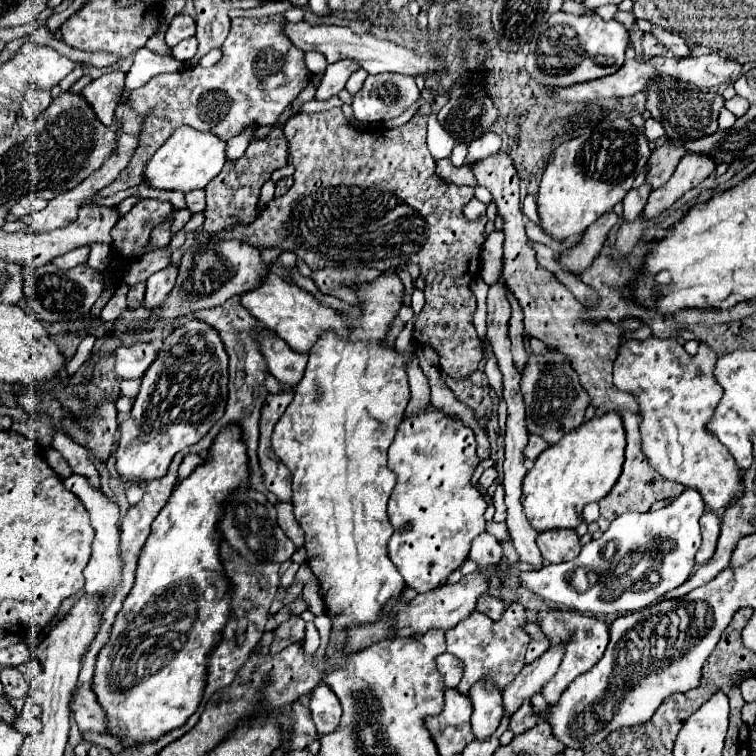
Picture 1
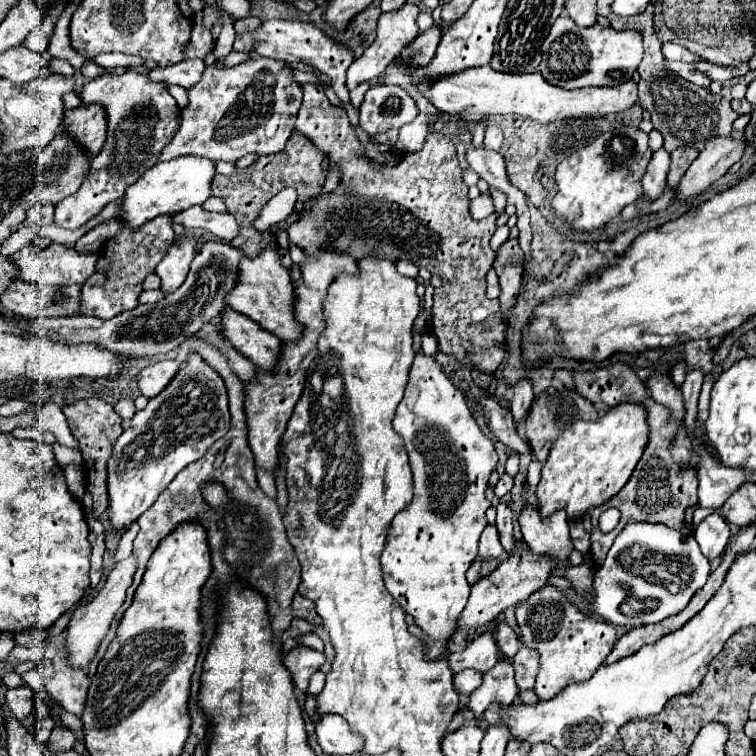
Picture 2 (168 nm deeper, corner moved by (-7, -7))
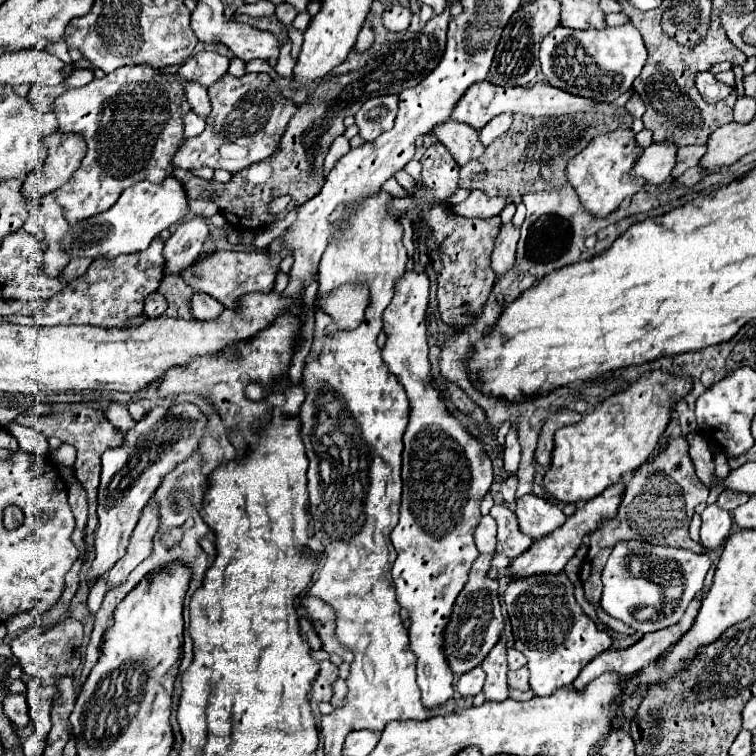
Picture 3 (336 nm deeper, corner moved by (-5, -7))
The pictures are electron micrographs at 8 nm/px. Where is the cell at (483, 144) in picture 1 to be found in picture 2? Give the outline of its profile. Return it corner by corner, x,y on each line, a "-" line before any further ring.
487,125
487,129
485,129
485,141
483,141
483,145
487,147
487,149
493,149
493,151
499,151
499,147
501,147
501,141
503,141
503,131
497,127
497,125

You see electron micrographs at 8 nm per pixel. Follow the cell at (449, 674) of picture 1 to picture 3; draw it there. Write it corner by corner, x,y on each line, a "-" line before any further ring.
475,667
475,669
457,677
457,691
461,695
475,697
483,689
483,683
485,683
485,673
481,667

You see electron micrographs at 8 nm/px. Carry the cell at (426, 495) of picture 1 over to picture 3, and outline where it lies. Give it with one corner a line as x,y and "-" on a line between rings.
405,273
403,281
395,287
395,297
391,305
383,313
385,333
389,335
383,347
383,361
399,377
409,397
409,425
403,435
403,501
401,501
401,517
397,527
391,531
391,543
397,551
397,559
393,563
391,575
397,591
397,603
409,613
409,641
411,651
417,657
417,683
421,689
421,701
427,707
435,707
453,697
453,671
447,663
443,645
445,645
445,629
459,597
461,589
467,583
467,573
473,561
479,557
479,551
473,543
473,533
481,521
479,503
491,487
493,481
493,465
487,457
483,445
471,437
461,421
447,409
441,391
435,387
435,377
431,373
429,347
425,335
425,311
429,301
429,279
425,273

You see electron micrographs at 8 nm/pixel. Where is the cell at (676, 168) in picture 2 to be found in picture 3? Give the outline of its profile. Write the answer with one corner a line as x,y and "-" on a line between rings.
679,147
679,149
677,149
677,163
675,163
675,167
673,167
671,177
677,179
677,177
681,177
687,169
697,167
697,163
699,163
699,159
703,157
705,151
707,151
705,147

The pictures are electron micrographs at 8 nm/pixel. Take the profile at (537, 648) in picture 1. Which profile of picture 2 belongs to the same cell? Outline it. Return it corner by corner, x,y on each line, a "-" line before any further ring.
521,645
521,649
517,651
517,655
513,657
513,665
515,665
515,680
519,691
533,689
537,671
539,671
539,661
537,661
537,653
525,645

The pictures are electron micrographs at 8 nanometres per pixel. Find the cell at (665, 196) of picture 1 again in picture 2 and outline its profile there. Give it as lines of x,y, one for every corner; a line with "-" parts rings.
715,137
711,139
701,155
691,163
685,177
679,183
677,199
687,199
703,193
713,181
723,177
731,165
735,165
743,151
745,151
745,139
739,137

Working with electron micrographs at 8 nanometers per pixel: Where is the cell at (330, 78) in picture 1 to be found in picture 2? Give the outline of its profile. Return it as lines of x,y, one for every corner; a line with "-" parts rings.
405,5
403,9
399,9
399,11
395,11
395,13
383,13
381,17
379,17
379,29
377,29
377,37
375,37
375,41
371,43
371,47
363,53
363,57
359,57
359,59
355,59
353,63
351,63
351,67
349,67
349,71
347,71
347,89
349,91
353,91
361,81
377,81
377,77
379,77
379,73
383,73
385,69
387,69
387,65
397,57
397,53
405,47
405,45
409,45
409,41
413,41
413,37
417,37
417,33
419,33
419,29
417,29
417,23
415,23
415,19
417,19
417,15
419,15
419,9
415,7
415,5

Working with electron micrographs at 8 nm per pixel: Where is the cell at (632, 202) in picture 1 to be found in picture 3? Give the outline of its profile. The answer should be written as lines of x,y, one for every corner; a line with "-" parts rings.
653,143
631,167
629,177
643,179
645,185
663,185
665,181
671,179
675,153
677,153
677,147
673,147
671,143

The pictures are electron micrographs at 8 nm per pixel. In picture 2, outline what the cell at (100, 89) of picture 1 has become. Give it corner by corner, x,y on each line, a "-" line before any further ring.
81,105
77,109
65,111
63,129
85,149
89,157
95,157
105,143
105,111
101,105

